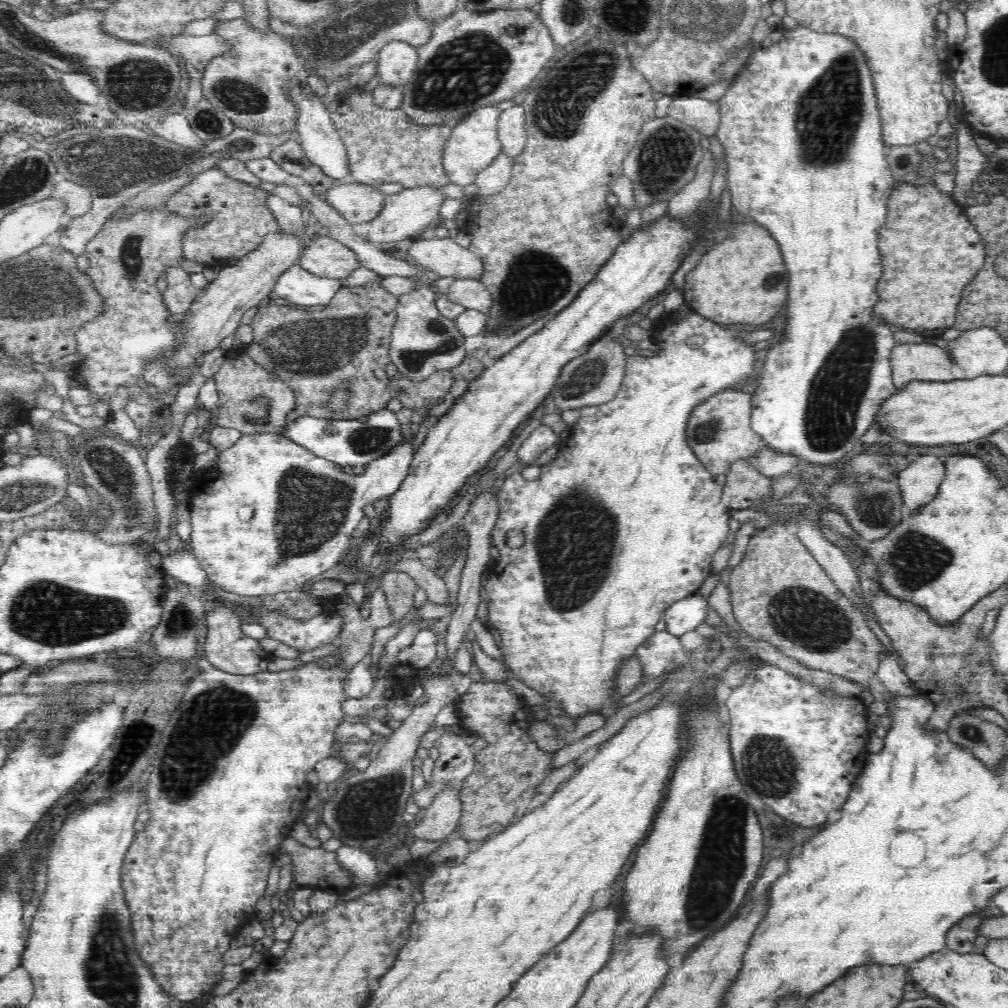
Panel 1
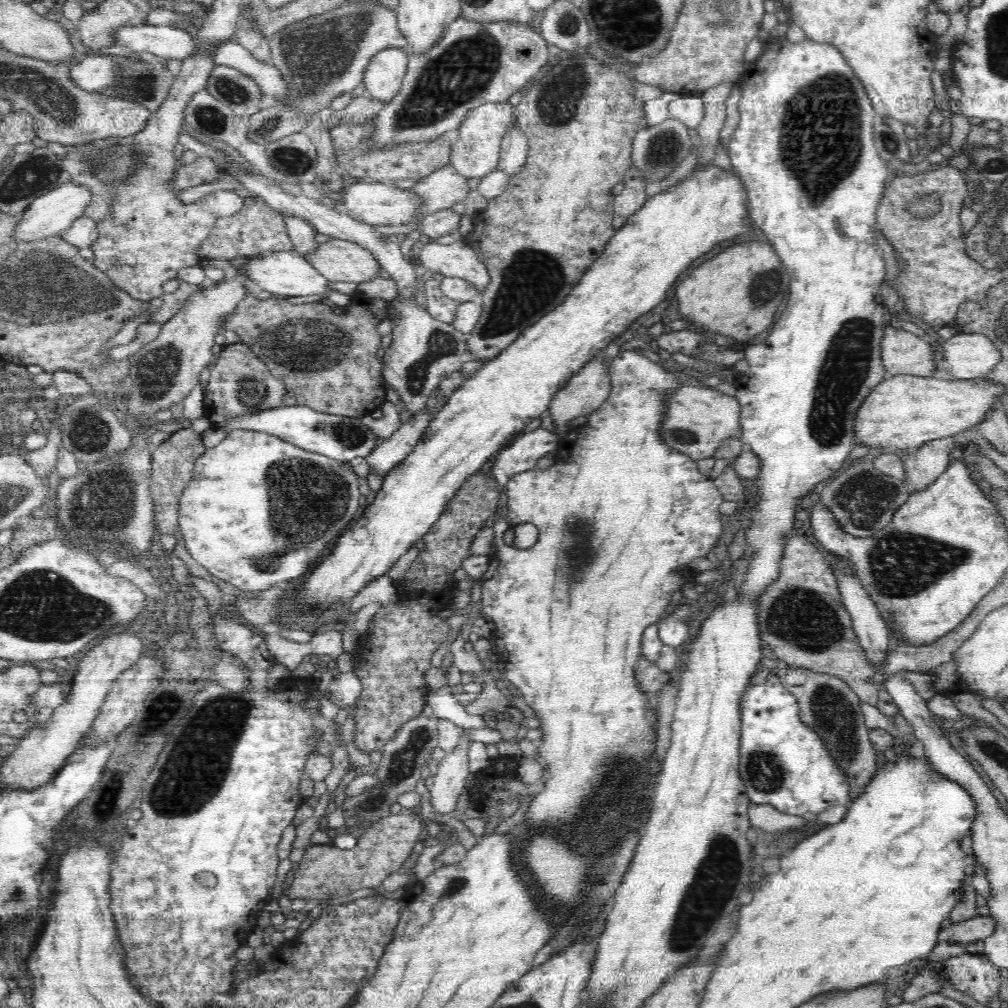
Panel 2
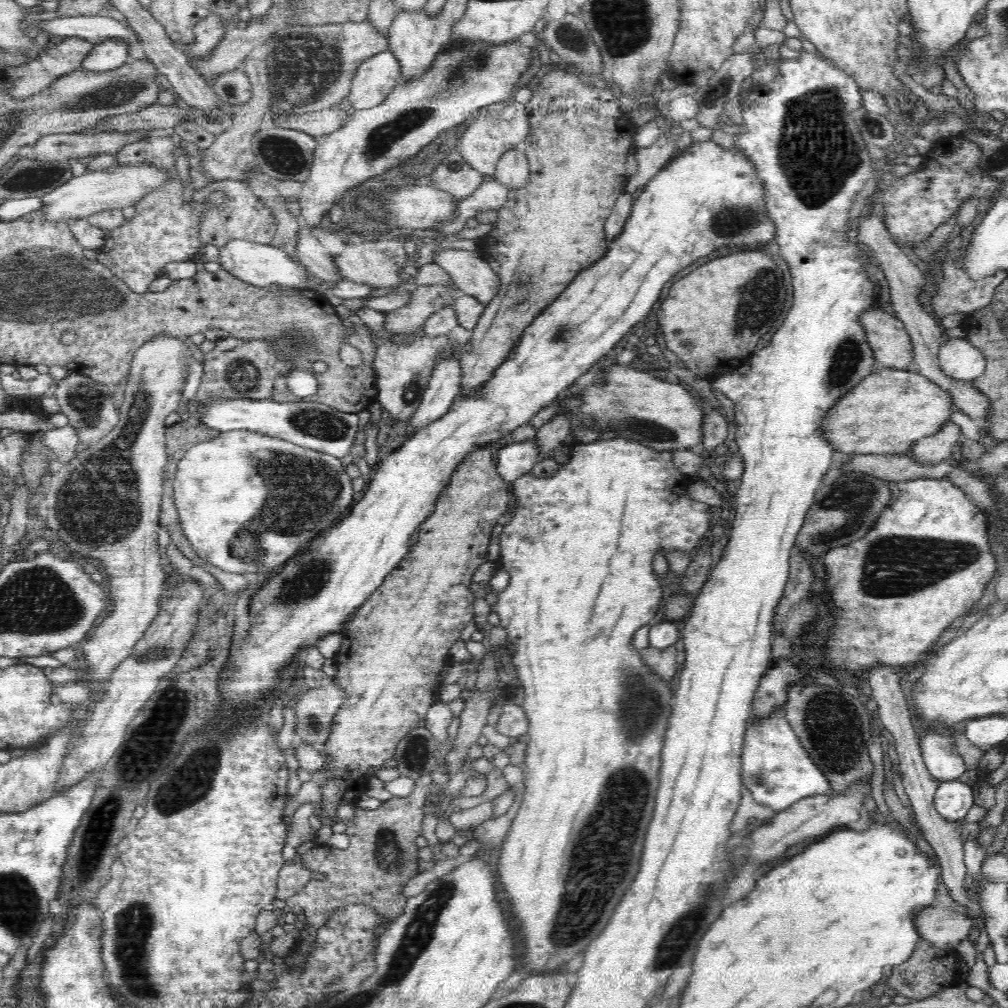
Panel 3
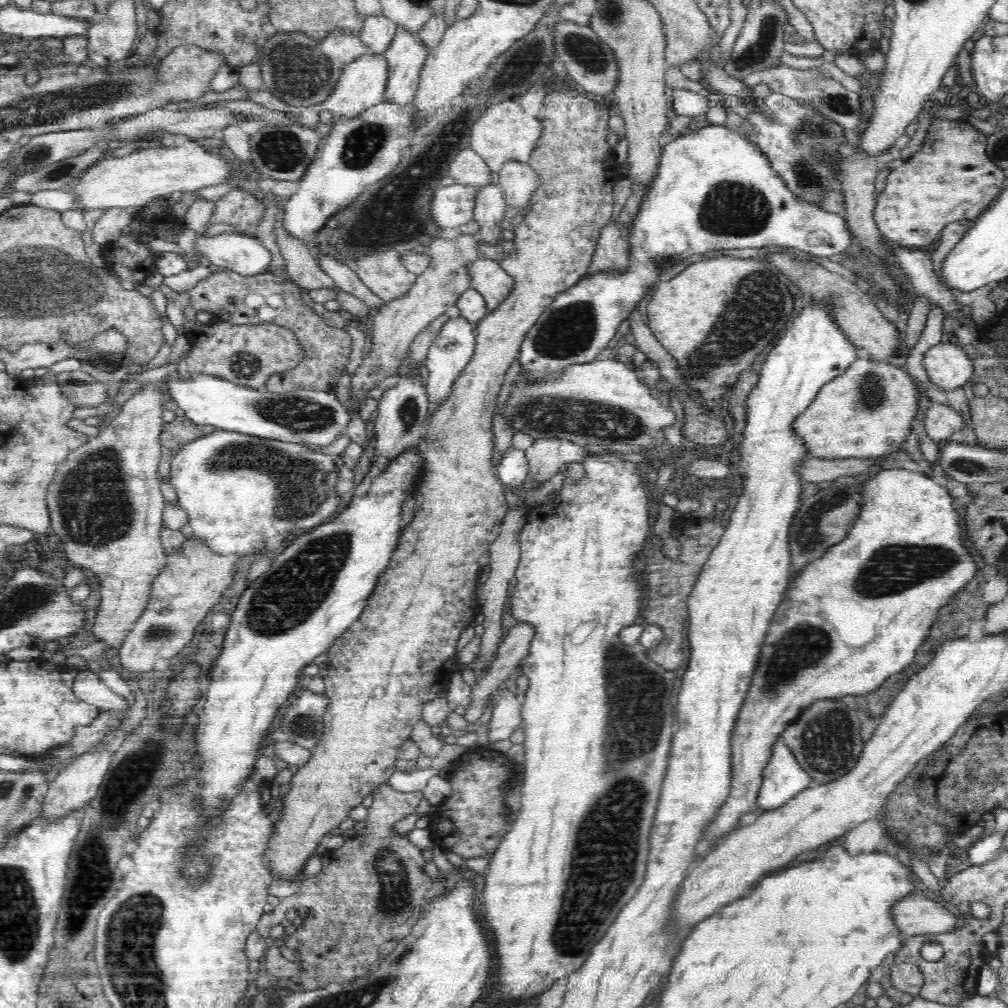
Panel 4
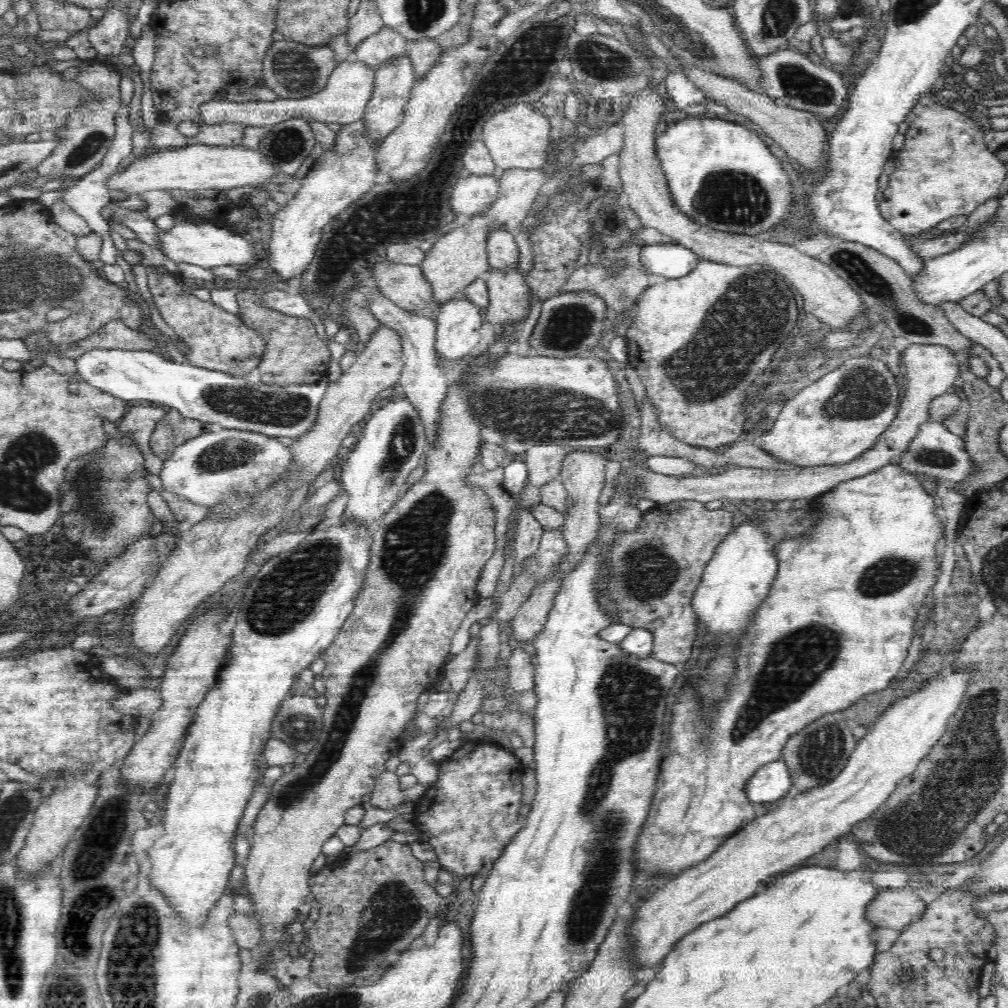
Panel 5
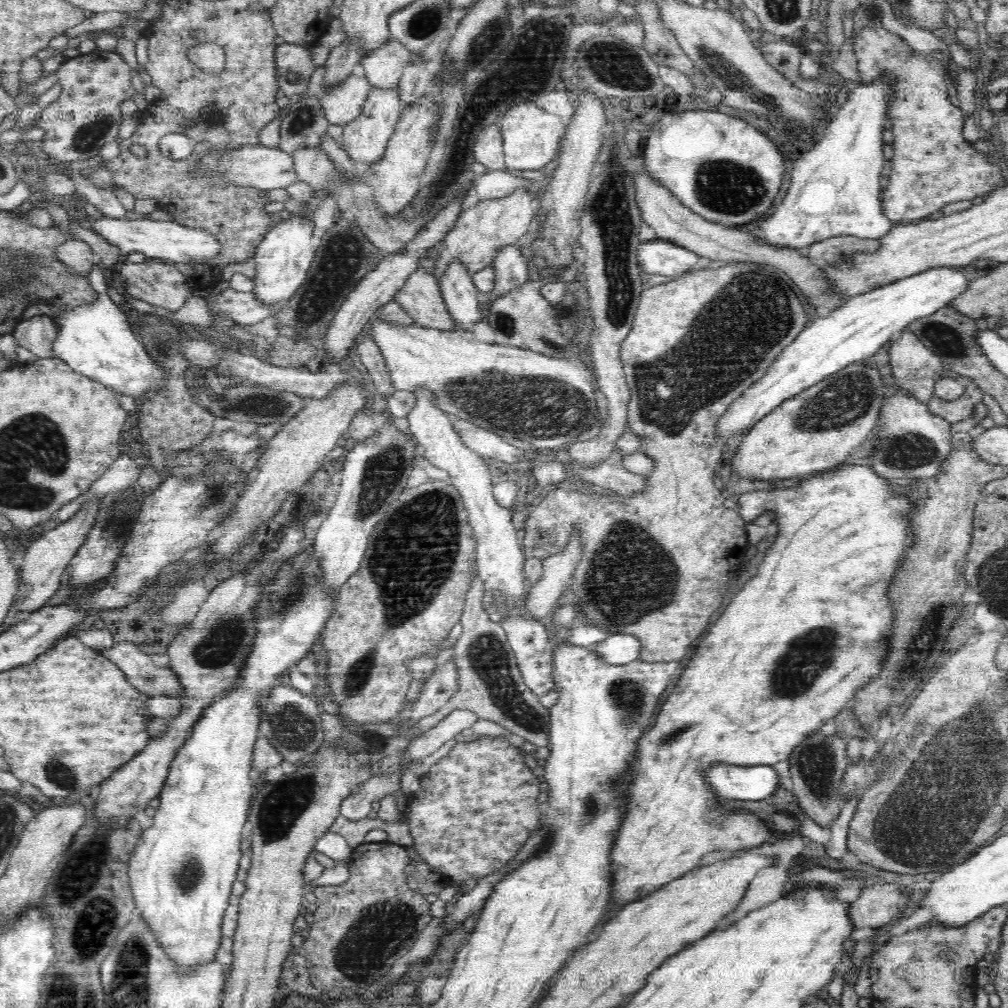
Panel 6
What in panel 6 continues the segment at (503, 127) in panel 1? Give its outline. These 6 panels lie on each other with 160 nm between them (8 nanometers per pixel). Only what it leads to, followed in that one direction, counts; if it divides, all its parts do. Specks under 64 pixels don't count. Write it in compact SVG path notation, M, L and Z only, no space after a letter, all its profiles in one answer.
M520 187L504 198L478 202L474 207L462 211L456 224L444 237L440 254L435 261L436 269L432 275L440 282L449 264L455 261L466 267L472 275L491 266L498 249L506 245L513 245L520 236L524 236L528 232L532 218L536 216L537 203L526 187Z

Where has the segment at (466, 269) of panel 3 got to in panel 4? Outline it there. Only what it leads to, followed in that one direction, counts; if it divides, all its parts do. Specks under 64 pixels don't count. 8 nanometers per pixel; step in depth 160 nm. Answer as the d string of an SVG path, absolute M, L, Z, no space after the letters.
M481 256L470 263L468 275L476 290L486 302L486 309L494 312L514 290L514 279L502 269L500 263Z

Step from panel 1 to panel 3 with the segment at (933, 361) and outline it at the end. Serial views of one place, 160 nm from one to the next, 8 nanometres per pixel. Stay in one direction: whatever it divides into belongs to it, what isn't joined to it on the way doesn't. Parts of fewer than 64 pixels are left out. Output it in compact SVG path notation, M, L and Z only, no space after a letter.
M877 305L862 312L860 318L879 367L898 370L912 367L912 341L898 317L889 315Z

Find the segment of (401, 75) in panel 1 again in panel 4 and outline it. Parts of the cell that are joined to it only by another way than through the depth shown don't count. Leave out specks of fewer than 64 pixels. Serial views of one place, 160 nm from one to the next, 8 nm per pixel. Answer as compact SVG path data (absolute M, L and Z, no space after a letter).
M383 53L379 55L368 54L357 58L355 62L343 69L343 74L338 78L332 94L318 104L319 110L329 110L333 119L348 117L354 118L372 105L384 101L384 90L388 82L389 67Z

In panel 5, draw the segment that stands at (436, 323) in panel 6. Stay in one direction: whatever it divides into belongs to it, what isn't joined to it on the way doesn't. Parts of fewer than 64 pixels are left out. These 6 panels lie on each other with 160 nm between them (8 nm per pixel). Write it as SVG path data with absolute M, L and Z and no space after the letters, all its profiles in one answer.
M378 263L372 278L385 298L412 314L434 317L441 309L440 303L434 301L434 291L424 279L421 266Z

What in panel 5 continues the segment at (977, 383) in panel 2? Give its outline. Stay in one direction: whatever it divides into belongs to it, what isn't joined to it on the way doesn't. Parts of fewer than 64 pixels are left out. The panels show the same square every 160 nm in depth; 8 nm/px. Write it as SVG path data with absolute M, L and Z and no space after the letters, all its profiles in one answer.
M870 356L854 357L845 360L838 368L829 370L813 384L804 387L782 408L780 416L772 424L768 434L758 439L760 447L766 453L774 455L778 461L811 467L820 465L837 465L850 462L866 450L870 450L880 434L888 430L890 422L898 414L901 404L900 388L894 374L882 360Z

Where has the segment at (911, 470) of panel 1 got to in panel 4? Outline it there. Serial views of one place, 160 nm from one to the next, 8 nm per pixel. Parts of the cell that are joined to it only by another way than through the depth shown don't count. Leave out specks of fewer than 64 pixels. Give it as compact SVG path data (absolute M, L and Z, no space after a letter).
M933 404L927 410L923 422L928 438L932 438L936 444L951 438L954 432L965 426L959 410L940 404Z

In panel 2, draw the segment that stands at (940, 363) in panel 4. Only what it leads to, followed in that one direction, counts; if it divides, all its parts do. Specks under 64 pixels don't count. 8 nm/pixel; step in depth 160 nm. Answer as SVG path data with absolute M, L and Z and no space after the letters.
M958 333L953 338L939 341L939 349L958 380L984 377L1002 358L998 347L982 334Z

